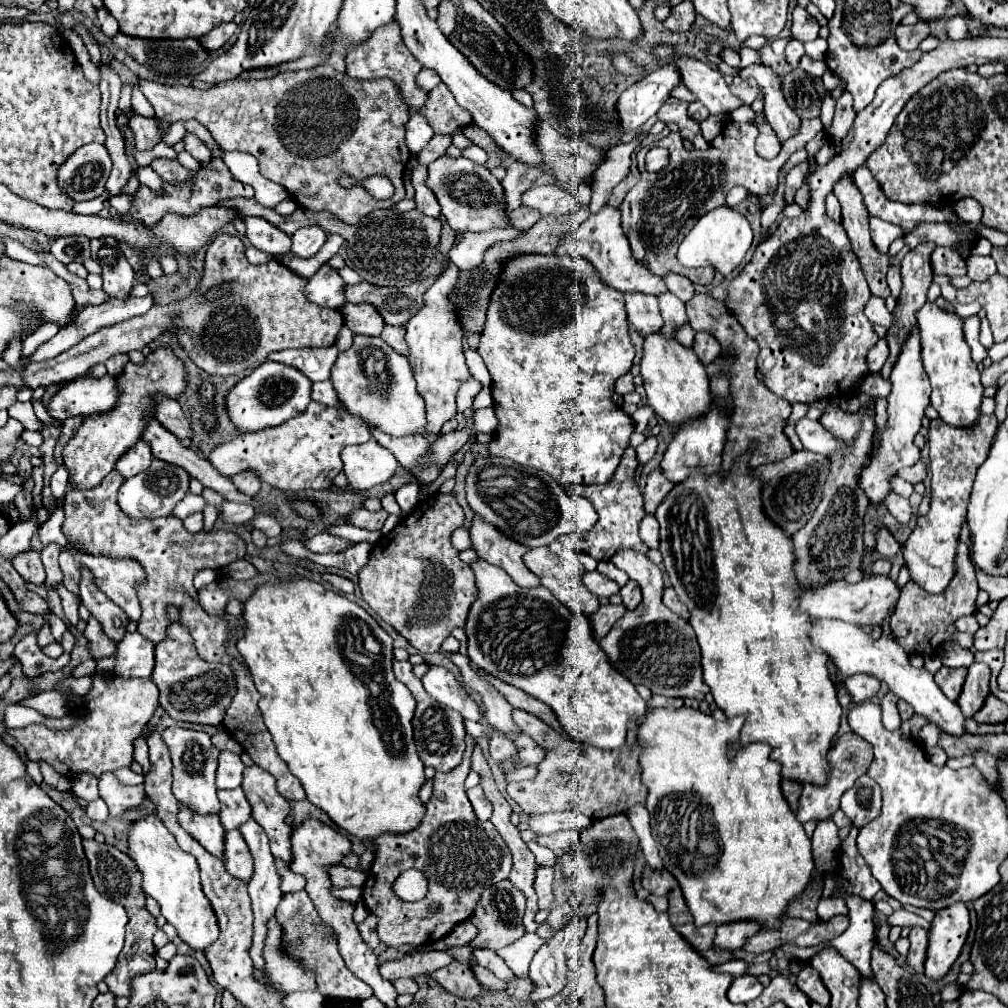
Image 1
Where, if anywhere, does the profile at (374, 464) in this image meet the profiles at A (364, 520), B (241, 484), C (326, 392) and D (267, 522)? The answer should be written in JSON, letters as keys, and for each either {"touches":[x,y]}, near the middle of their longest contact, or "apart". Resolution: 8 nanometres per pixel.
{"A":"apart","B":"apart","C":"apart","D":"apart"}

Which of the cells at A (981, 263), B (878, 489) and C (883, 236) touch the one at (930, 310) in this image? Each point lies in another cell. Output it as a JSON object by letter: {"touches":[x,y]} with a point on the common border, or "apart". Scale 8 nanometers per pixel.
{"A":"apart","B":{"touches":[922,363]},"C":"apart"}

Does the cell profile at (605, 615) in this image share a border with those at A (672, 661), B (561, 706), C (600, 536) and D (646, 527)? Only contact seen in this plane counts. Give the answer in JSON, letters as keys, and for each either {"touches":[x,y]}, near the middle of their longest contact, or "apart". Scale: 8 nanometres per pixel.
{"A":{"touches":[613,625]},"B":{"touches":[592,630]},"C":"apart","D":"apart"}

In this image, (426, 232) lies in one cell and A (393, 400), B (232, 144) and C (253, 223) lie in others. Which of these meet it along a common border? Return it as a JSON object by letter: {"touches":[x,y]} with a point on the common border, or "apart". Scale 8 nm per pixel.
{"A":"apart","B":{"touches":[339,219]},"C":{"touches":[268,222]}}

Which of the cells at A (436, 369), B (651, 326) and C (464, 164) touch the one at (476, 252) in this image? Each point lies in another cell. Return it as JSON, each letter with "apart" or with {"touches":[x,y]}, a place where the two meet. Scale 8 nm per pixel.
{"A":{"touches":[454,264]},"B":"apart","C":{"touches":[486,230]}}

